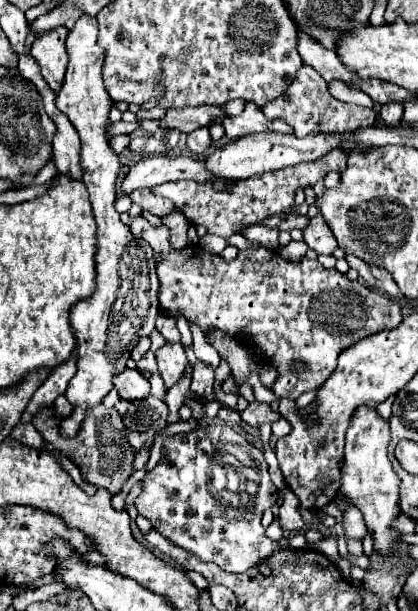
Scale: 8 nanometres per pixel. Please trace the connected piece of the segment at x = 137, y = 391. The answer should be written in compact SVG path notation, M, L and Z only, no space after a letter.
M125 369L119 375L115 375L115 389L119 391L121 399L133 401L149 395L149 381L135 369Z

